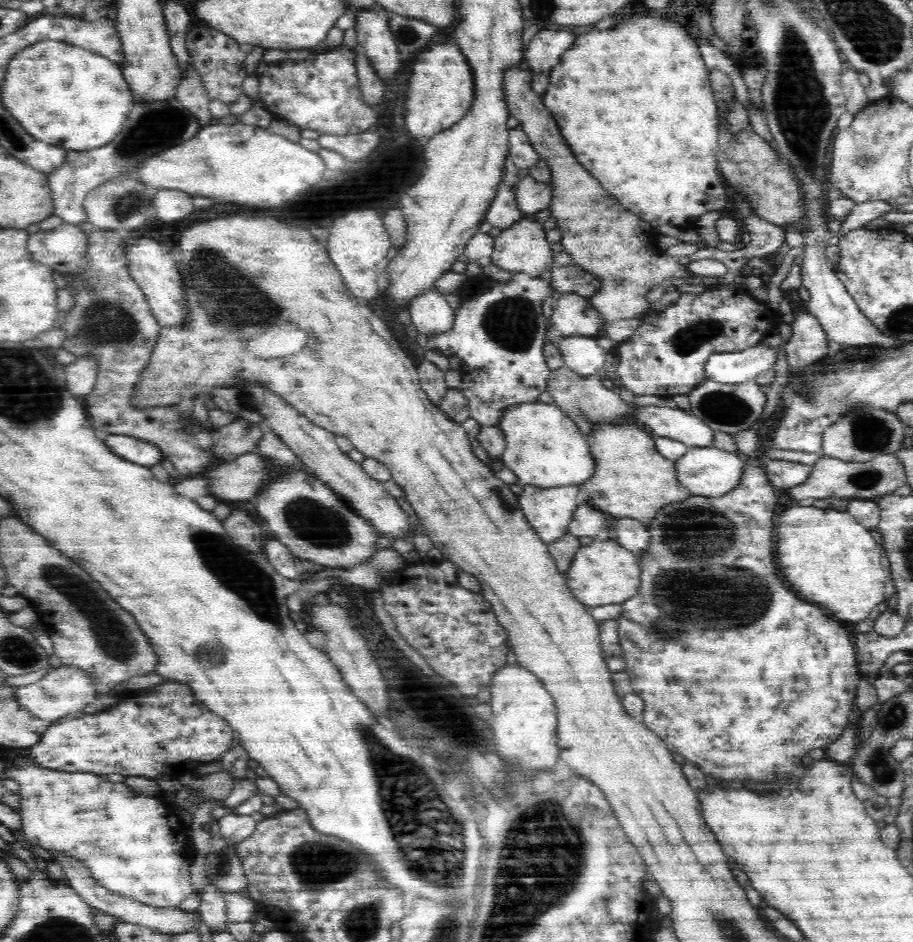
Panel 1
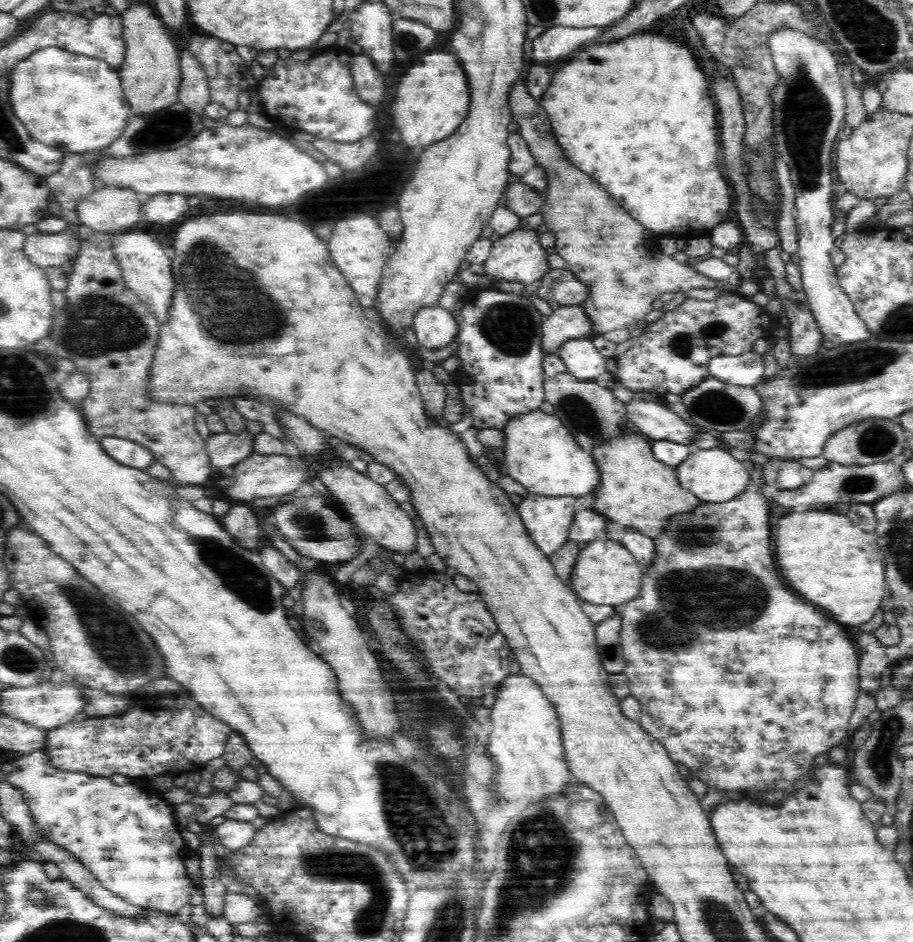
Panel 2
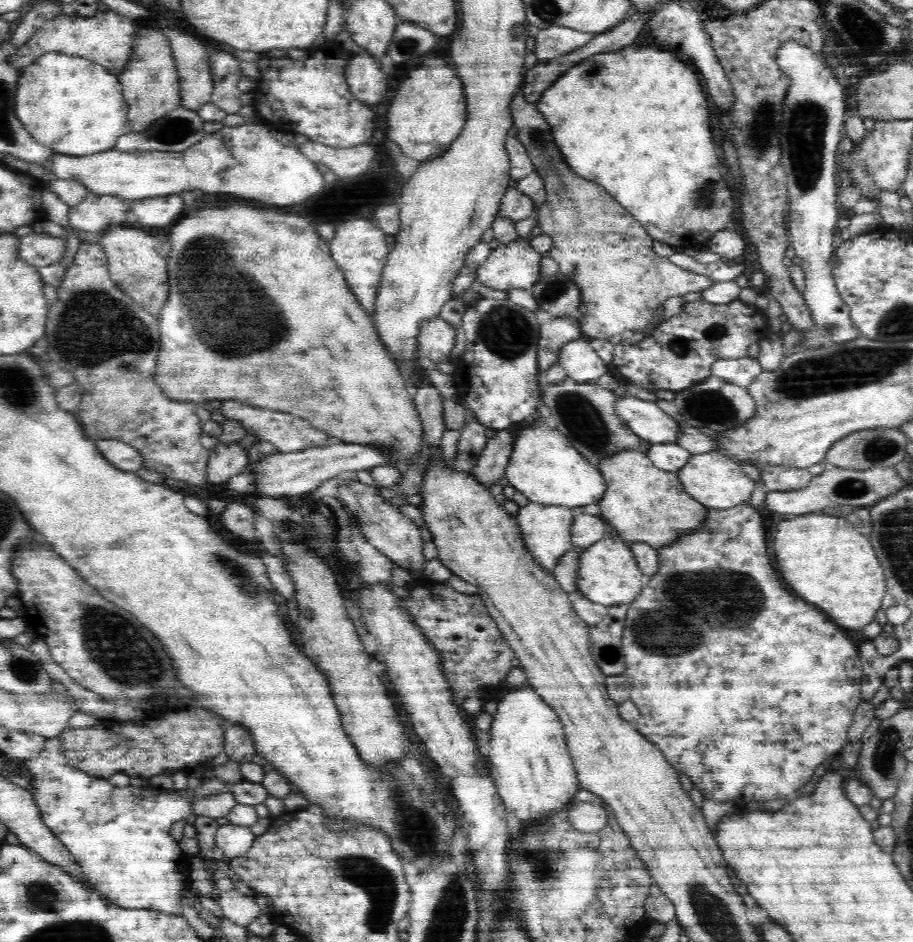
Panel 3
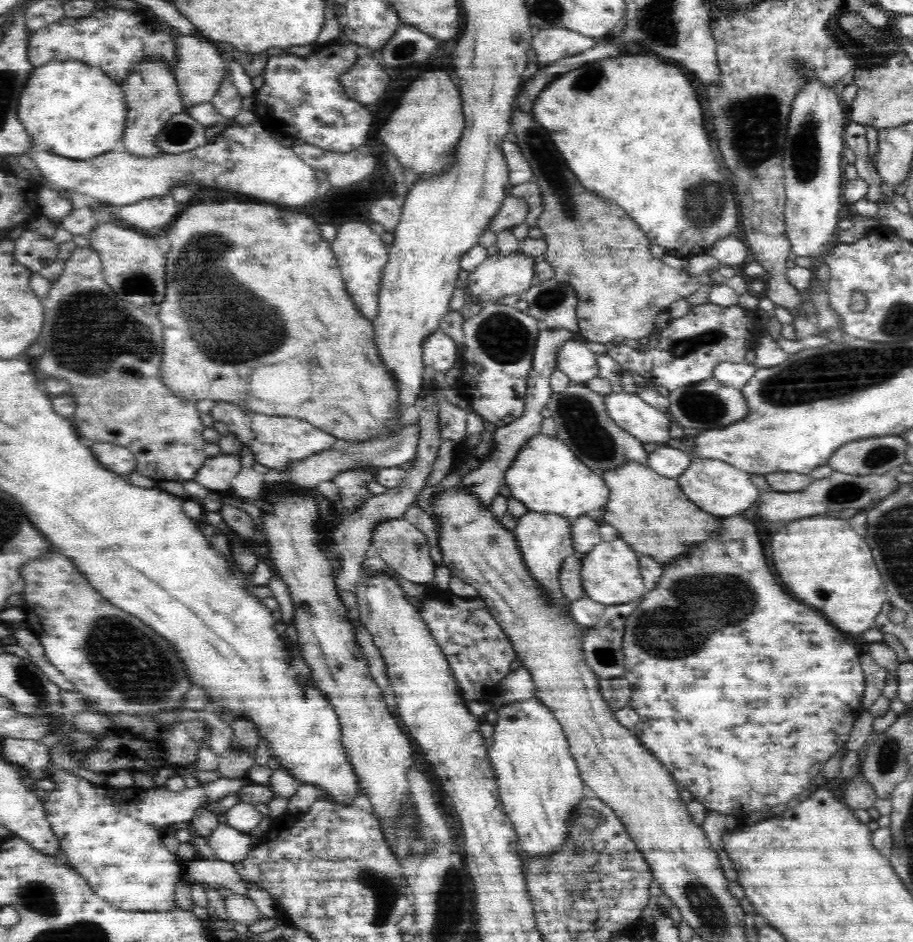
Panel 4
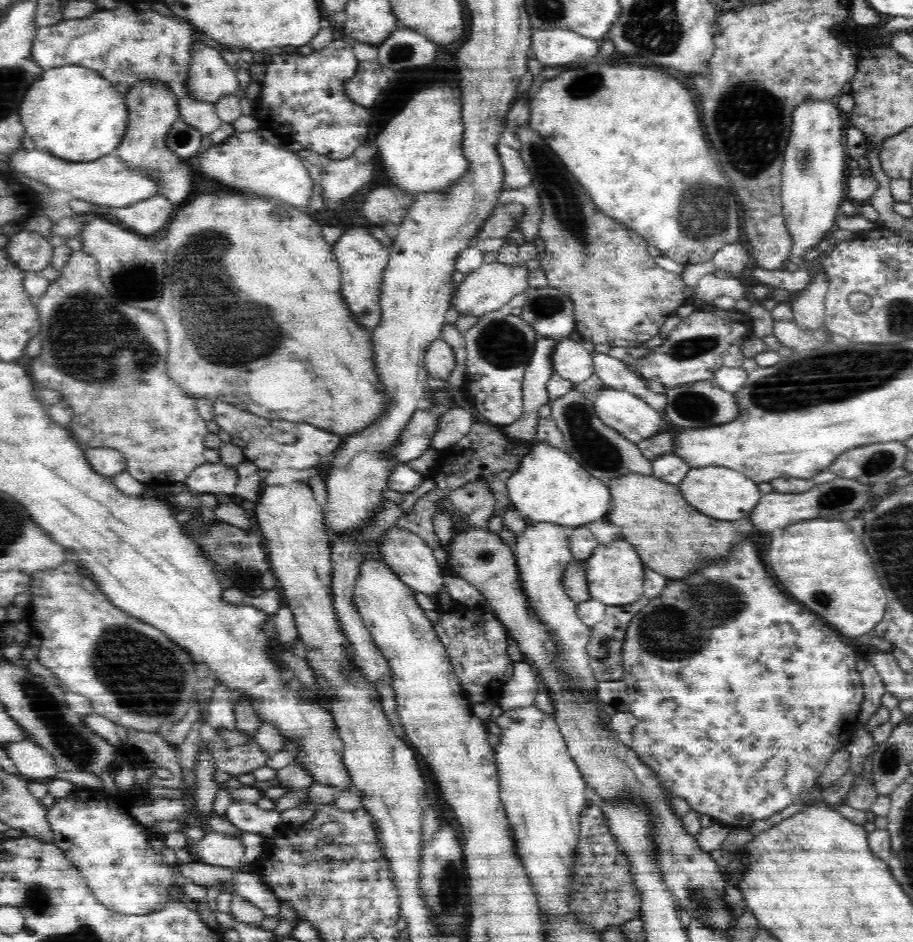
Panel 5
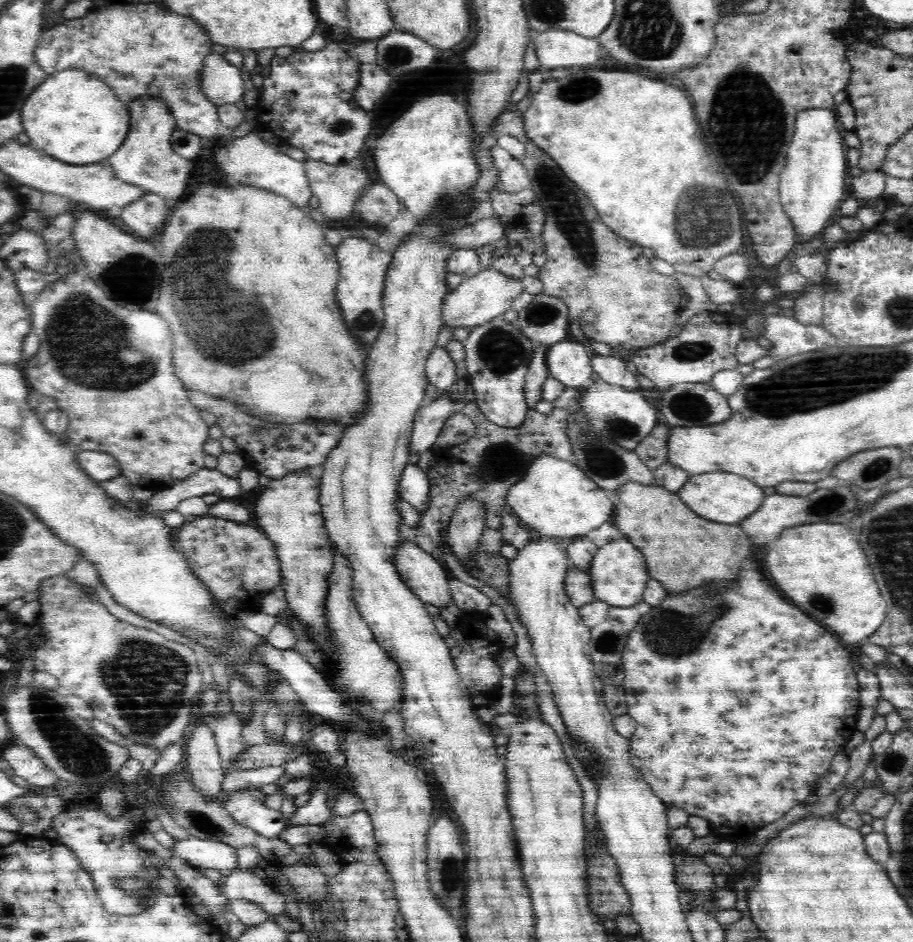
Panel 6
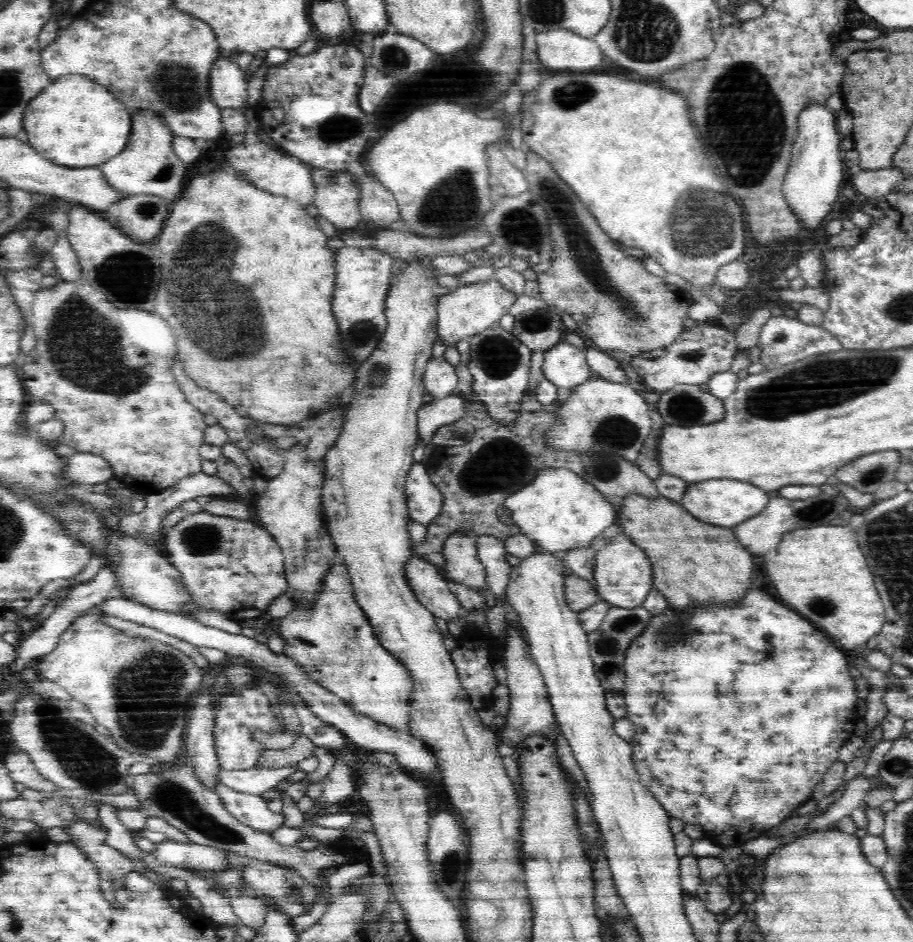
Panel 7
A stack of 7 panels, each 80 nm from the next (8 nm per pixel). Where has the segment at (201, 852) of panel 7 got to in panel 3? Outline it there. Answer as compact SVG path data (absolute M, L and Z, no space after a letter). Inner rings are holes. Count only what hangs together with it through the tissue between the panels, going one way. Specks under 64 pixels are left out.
M230 823L220 826L216 833L215 847L224 852L225 860L236 858L236 856L244 857L255 838L256 835L252 834L250 827Z

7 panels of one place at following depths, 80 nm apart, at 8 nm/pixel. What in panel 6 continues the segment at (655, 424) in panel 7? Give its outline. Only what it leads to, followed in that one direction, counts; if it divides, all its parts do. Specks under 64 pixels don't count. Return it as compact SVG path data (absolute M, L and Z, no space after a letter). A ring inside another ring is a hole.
M660 421L652 428L652 432L640 441L634 452L638 455L638 459L650 469L655 471L667 462L668 446L667 439L670 426Z

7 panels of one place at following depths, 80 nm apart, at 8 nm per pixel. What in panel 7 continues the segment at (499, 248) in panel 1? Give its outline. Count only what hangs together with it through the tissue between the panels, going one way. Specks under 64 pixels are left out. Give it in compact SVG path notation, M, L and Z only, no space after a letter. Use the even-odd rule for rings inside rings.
M494 276L485 281L474 281L466 285L459 285L456 290L442 294L438 306L438 336L446 349L456 347L460 340L476 336L492 324L499 322L504 314L508 314L510 307L516 300L514 289L507 288Z

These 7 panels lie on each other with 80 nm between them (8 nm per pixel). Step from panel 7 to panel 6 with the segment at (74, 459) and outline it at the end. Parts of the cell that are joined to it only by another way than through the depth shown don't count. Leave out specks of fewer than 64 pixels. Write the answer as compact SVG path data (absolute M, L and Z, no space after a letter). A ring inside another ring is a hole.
M80 450L77 454L77 460L82 465L83 471L92 480L102 482L102 480L110 480L122 474L119 461L108 452L100 450Z

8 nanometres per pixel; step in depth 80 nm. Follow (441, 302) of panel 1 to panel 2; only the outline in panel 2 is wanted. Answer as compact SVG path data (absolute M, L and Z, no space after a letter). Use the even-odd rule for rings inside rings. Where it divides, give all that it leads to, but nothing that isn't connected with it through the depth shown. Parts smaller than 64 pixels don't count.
M438 302L418 309L412 322L420 347L428 350L446 348L458 328L455 318Z

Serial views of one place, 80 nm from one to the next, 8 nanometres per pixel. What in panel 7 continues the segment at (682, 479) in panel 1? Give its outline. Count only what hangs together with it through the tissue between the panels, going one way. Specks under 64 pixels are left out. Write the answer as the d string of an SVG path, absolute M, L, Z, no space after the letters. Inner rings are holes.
M710 477L704 481L693 481L685 489L682 504L692 516L712 525L723 525L724 528L735 527L740 522L756 516L764 510L770 496L768 492L748 481L736 480L734 477Z

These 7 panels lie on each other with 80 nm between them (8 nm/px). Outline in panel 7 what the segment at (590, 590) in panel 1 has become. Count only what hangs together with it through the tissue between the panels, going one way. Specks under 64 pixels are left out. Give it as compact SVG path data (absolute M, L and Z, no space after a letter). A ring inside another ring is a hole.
M623 534L606 540L603 549L596 553L594 561L594 587L600 599L611 607L637 608L643 606L652 590L652 566L648 556Z

